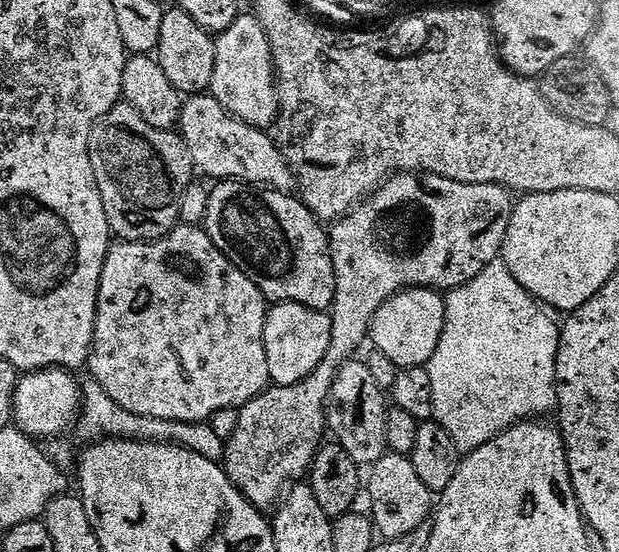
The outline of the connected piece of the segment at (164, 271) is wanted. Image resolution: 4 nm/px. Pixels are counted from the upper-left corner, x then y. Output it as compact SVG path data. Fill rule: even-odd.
M179 225L169 231L163 239L144 243L118 241L113 244L104 261L104 273L100 273L98 290L98 308L96 309L96 329L94 344L90 350L88 375L104 387L105 393L112 401L123 406L129 413L142 414L144 417L163 418L166 421L198 422L209 421L220 409L241 408L248 401L262 394L271 386L268 373L268 353L264 345L264 329L268 314L268 300L262 296L260 289L244 274L206 235L198 225Z

